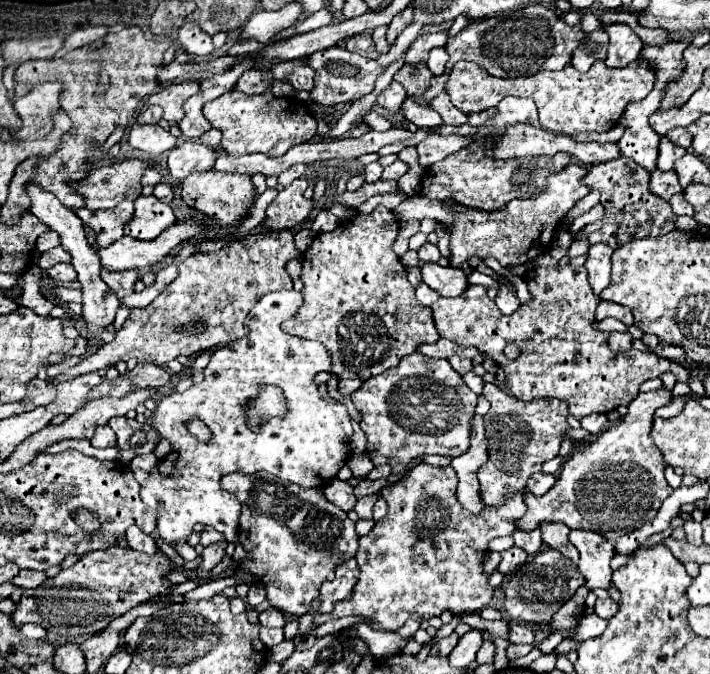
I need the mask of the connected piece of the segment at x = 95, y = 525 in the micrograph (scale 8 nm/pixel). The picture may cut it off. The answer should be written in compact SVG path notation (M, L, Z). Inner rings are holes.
M78 510L76 512L76 520L82 530L86 533L93 533L100 529L100 522L97 514L92 514L88 510Z

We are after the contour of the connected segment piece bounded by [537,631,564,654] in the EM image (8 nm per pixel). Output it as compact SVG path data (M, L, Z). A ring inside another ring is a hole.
M560 631L552 633L549 635L547 639L545 639L540 645L538 645L538 649L543 654L548 654L554 650L554 648L564 639L562 633Z

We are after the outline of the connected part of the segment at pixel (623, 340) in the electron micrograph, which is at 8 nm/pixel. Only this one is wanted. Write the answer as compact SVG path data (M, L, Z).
M610 332L608 334L608 346L612 350L624 350L624 346L632 344L632 336L628 332Z

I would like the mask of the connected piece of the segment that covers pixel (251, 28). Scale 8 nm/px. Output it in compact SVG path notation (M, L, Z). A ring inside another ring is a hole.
M290 2L288 6L276 10L276 12L256 12L252 18L244 24L242 38L256 38L260 42L270 40L280 30L292 26L300 18L300 2Z

